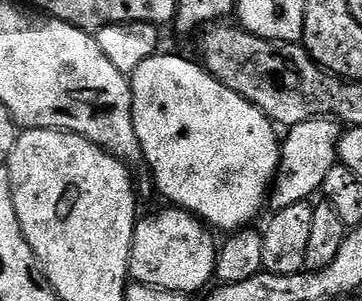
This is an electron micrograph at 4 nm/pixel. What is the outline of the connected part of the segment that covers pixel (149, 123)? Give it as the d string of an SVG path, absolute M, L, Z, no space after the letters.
M157 54L146 58L142 66L132 72L130 87L134 134L138 134L144 164L152 171L157 190L168 199L165 201L196 216L209 229L231 234L249 227L252 219L259 214L260 207L265 207L272 181L276 178L281 141L278 136L276 140L277 125L269 120L265 112L217 82L203 64L192 60L184 56Z

